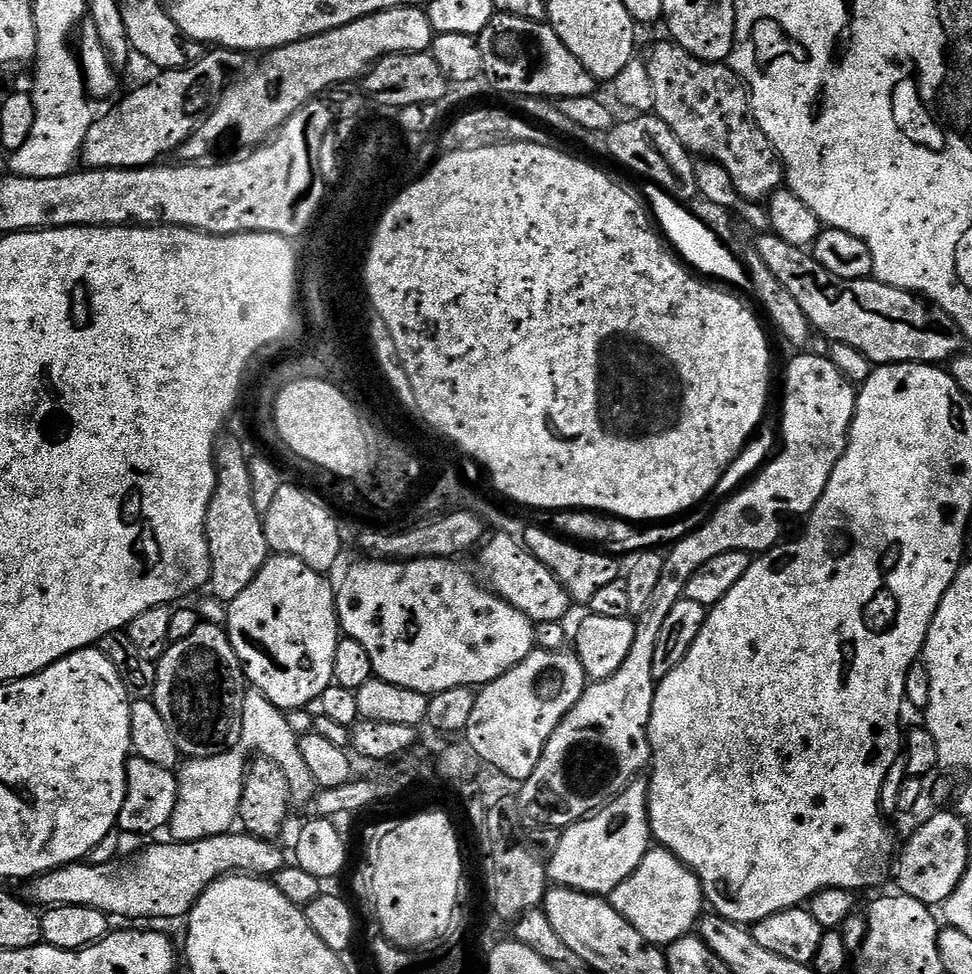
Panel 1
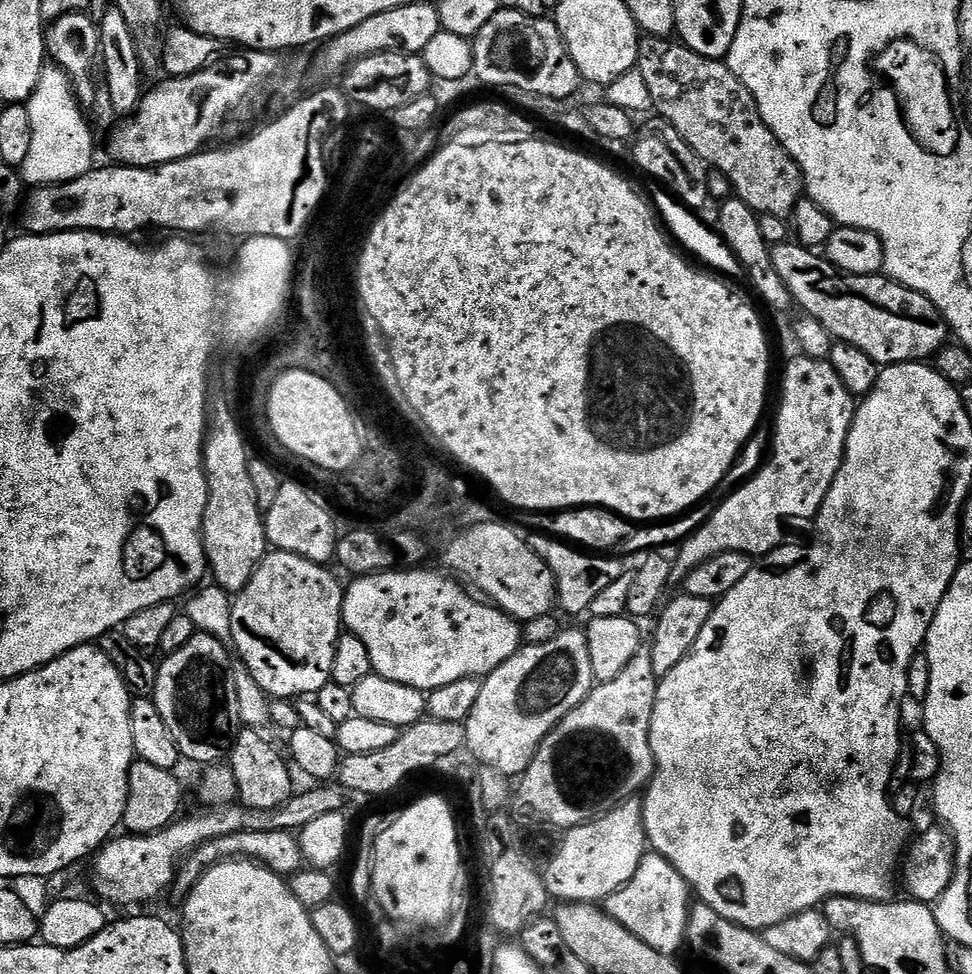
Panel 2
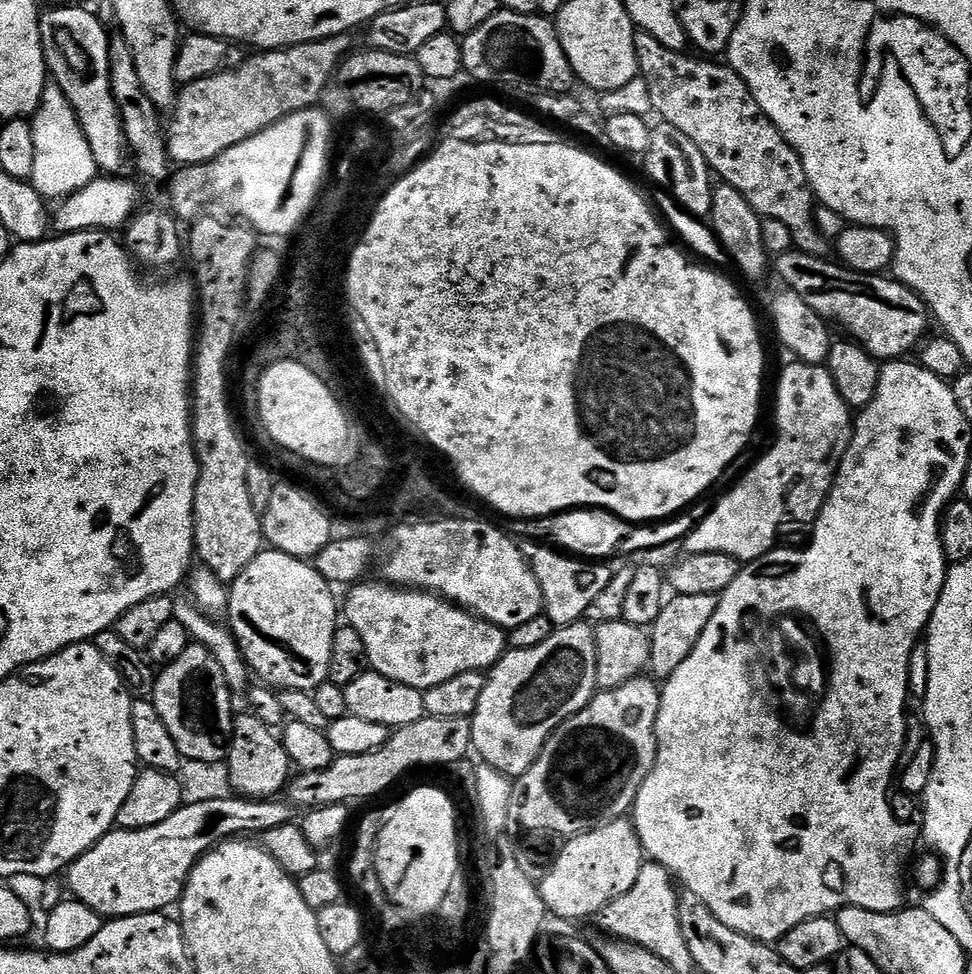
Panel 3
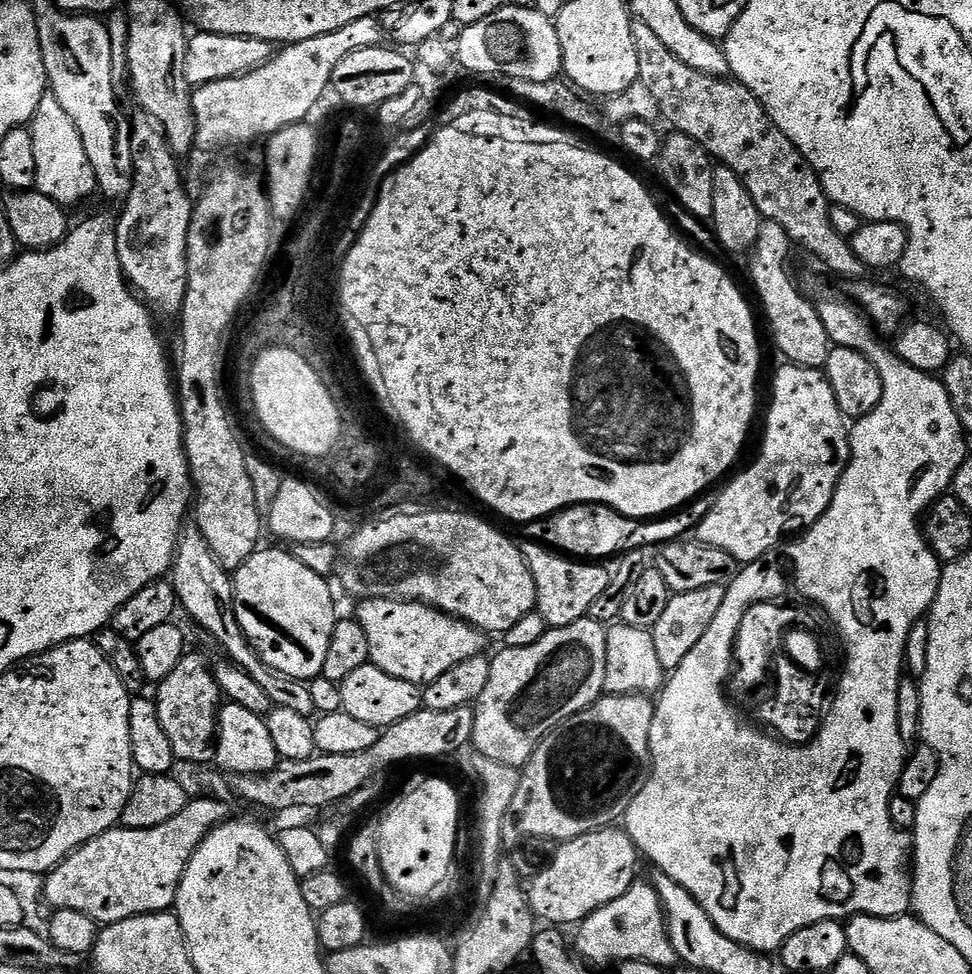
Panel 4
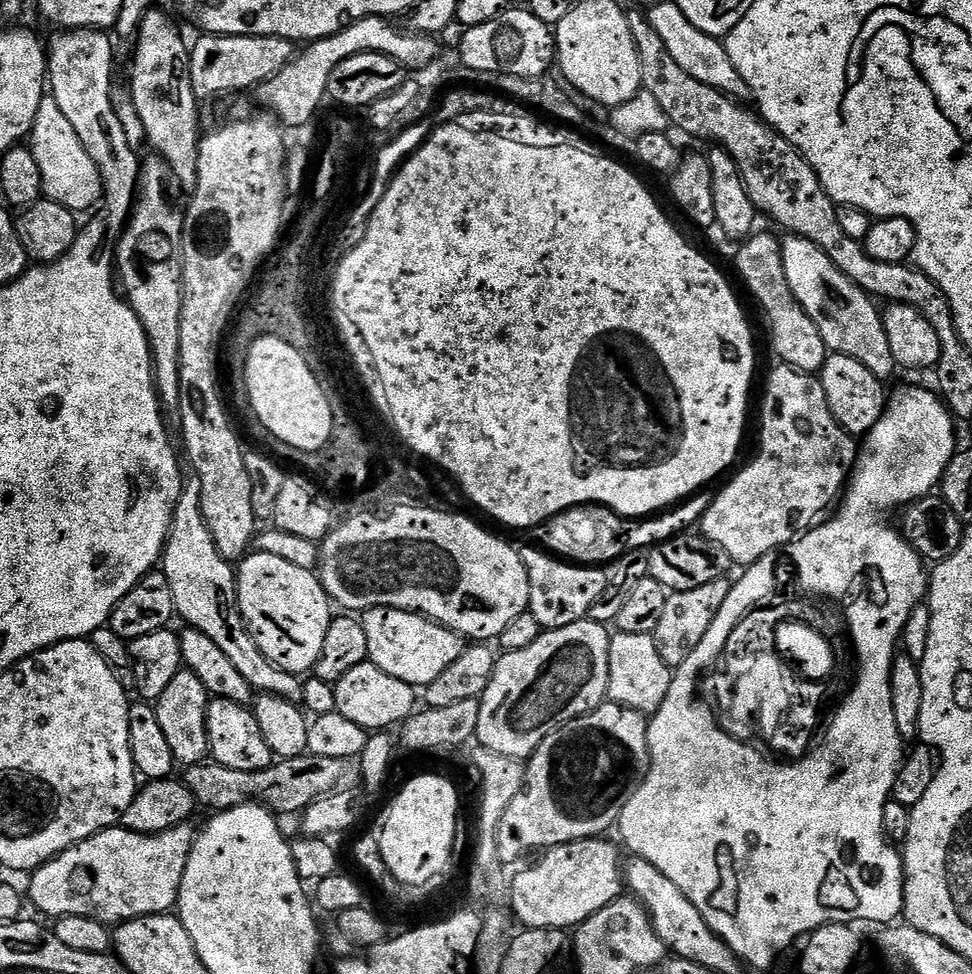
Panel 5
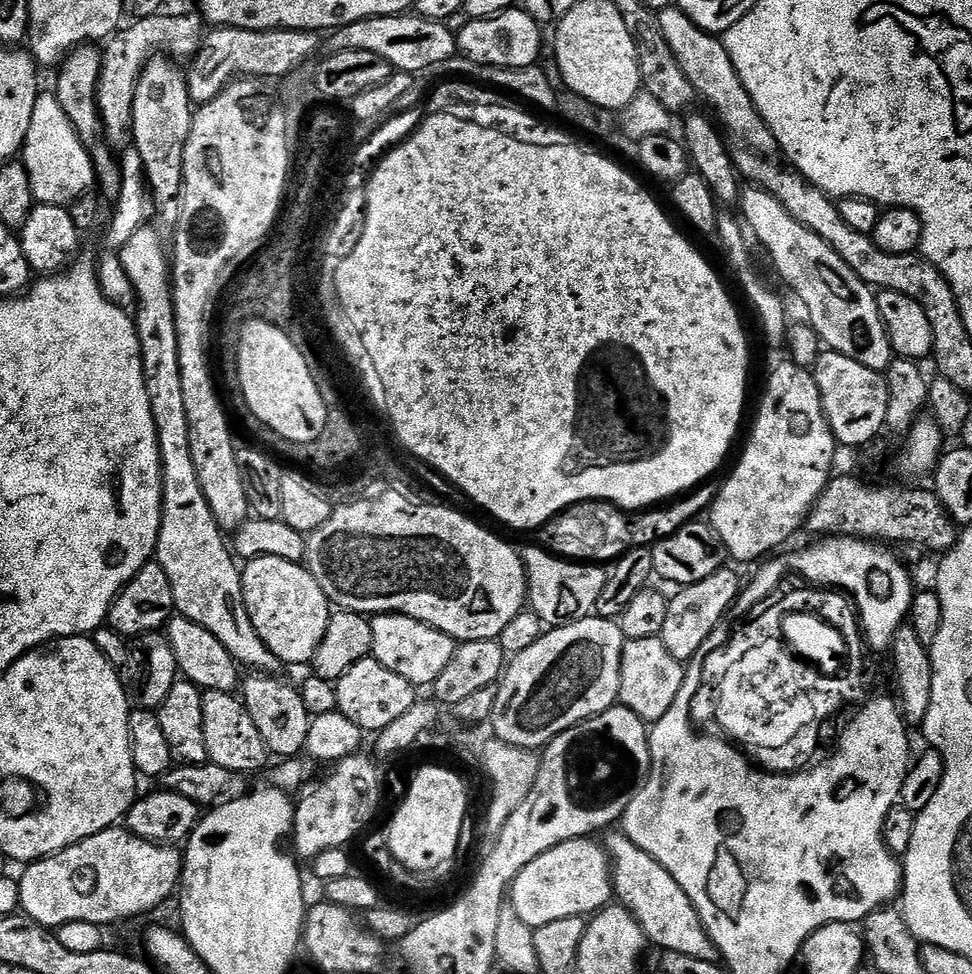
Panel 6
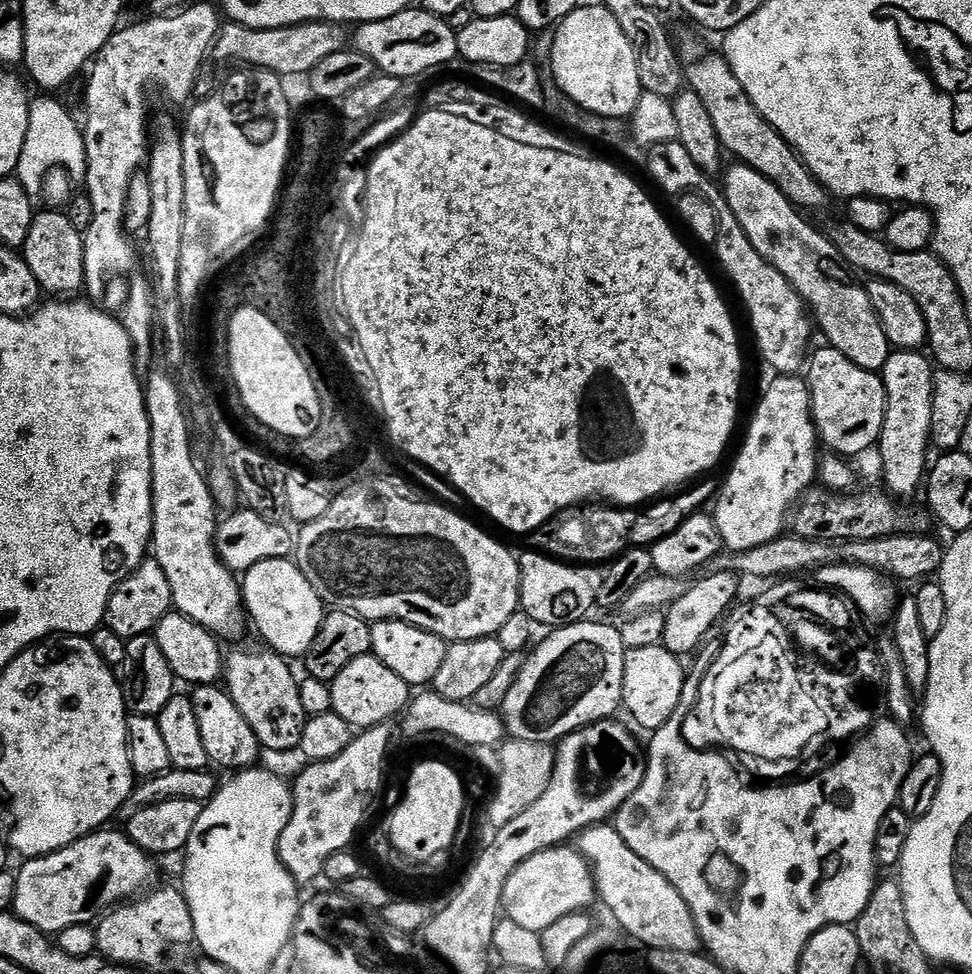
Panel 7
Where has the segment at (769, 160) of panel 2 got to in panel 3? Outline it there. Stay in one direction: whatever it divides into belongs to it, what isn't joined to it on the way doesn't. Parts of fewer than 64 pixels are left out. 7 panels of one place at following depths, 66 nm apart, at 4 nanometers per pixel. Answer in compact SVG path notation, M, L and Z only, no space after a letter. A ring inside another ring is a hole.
M637 31L634 46L639 53L638 76L646 82L646 90L650 90L652 112L660 115L663 123L674 126L674 130L682 130L702 150L713 173L723 183L734 186L761 218L782 222L799 251L827 257L830 242L816 225L818 201L806 178L802 158L782 138L778 126L766 118L740 75L723 63L711 64L711 59L699 55L672 52L645 32Z

